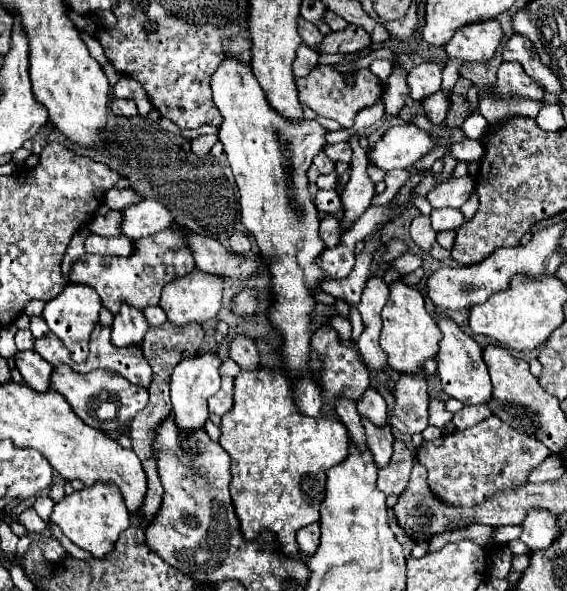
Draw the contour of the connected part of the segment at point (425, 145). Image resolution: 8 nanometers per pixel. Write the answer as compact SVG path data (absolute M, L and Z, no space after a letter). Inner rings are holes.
M415 124L391 126L375 144L369 144L367 162L383 172L413 168L431 148L433 140Z

